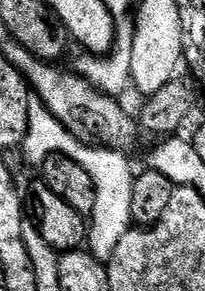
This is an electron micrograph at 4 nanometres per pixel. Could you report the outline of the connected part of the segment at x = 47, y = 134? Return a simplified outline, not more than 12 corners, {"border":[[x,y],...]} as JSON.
{"border":[[39,100],[24,158],[74,159],[93,181],[86,246],[107,264],[133,225],[135,175],[119,149],[85,144]]}

